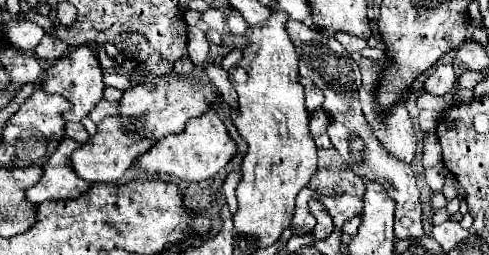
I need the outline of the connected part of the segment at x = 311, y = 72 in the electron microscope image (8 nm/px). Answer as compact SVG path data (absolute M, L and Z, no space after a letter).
M288 21L286 31L296 47L296 53L300 57L300 75L314 81L314 85L324 93L324 111L332 117L332 125L328 125L328 135L340 157L346 161L346 165L358 175L372 181L378 181L384 185L388 195L398 203L396 207L396 221L394 221L394 237L398 239L410 239L410 237L424 237L424 225L422 225L422 205L420 205L420 191L416 187L416 177L412 169L390 157L388 151L382 147L382 143L376 139L376 135L370 131L366 117L360 107L358 89L360 89L360 69L358 63L350 57L350 53L326 33L320 33L318 29L310 29L304 23Z

